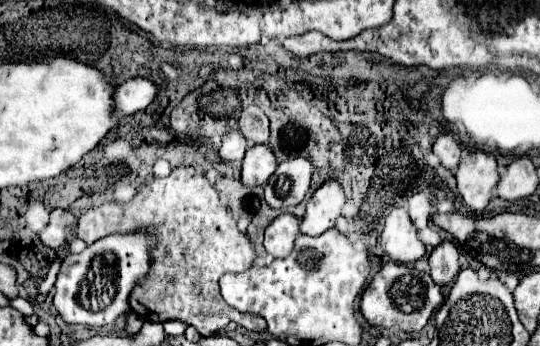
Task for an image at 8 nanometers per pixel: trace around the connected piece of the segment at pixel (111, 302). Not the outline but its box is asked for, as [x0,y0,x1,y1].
[54,229,158,327]

